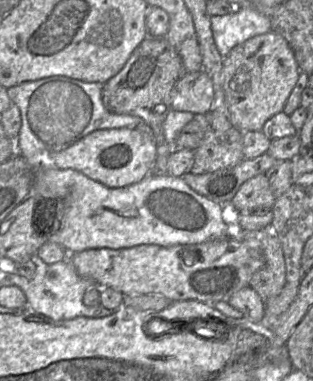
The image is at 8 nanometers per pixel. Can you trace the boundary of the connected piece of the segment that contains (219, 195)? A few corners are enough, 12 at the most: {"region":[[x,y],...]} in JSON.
{"region":[[265,153],[231,168],[181,178],[199,195],[224,205],[243,183],[276,159]]}

